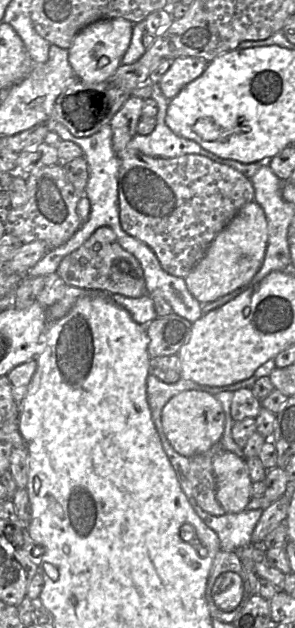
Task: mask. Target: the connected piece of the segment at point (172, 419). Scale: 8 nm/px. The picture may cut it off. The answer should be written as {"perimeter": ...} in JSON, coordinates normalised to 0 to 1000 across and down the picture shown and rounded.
{"perimeter":[[[675,621],[620,623],[583,632],[549,651],[549,680],[573,705],[607,723],[654,728],[719,717],[756,694],[766,662],[725,629]]]}

